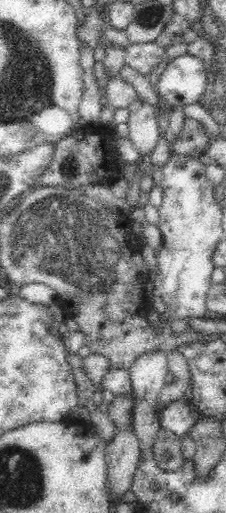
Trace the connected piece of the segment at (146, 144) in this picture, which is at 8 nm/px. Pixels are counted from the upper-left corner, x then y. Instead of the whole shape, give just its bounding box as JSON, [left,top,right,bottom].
[126,100,161,154]

